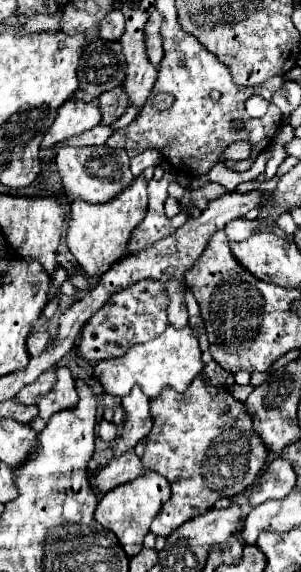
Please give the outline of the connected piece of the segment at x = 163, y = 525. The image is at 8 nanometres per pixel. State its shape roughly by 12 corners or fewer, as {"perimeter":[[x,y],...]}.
{"perimeter":[[205,374],[151,400],[141,458],[169,536],[267,462],[247,406]]}

